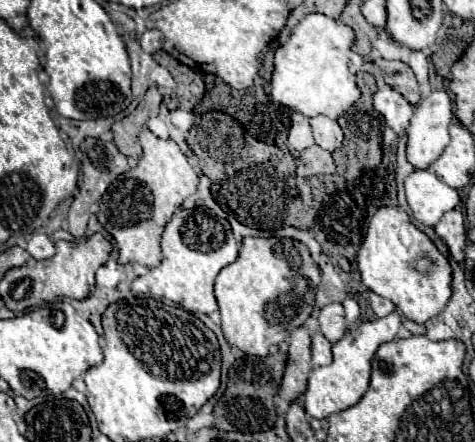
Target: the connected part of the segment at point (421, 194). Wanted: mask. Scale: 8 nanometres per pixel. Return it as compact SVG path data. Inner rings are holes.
M429 169L413 171L405 179L405 195L413 217L427 227L433 227L443 213L459 205L457 191L439 181L439 177Z

